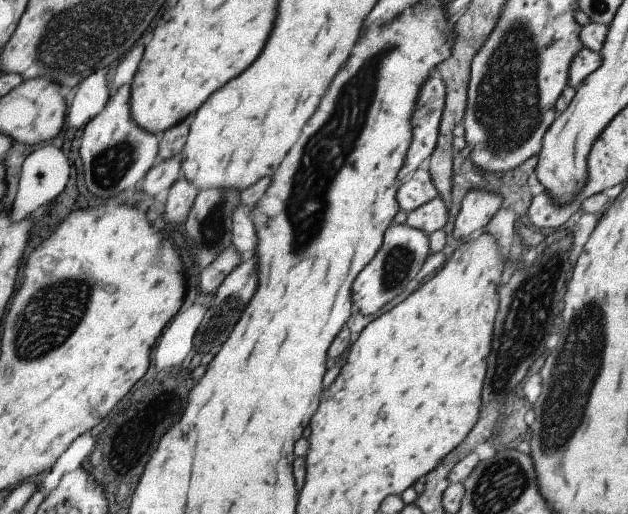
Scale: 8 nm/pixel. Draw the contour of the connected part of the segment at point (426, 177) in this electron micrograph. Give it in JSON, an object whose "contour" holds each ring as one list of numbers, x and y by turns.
{"contour":[[428,159,422,161,410,178,405,179,395,191,398,206,405,213,422,206,437,196,427,168,428,161]]}

